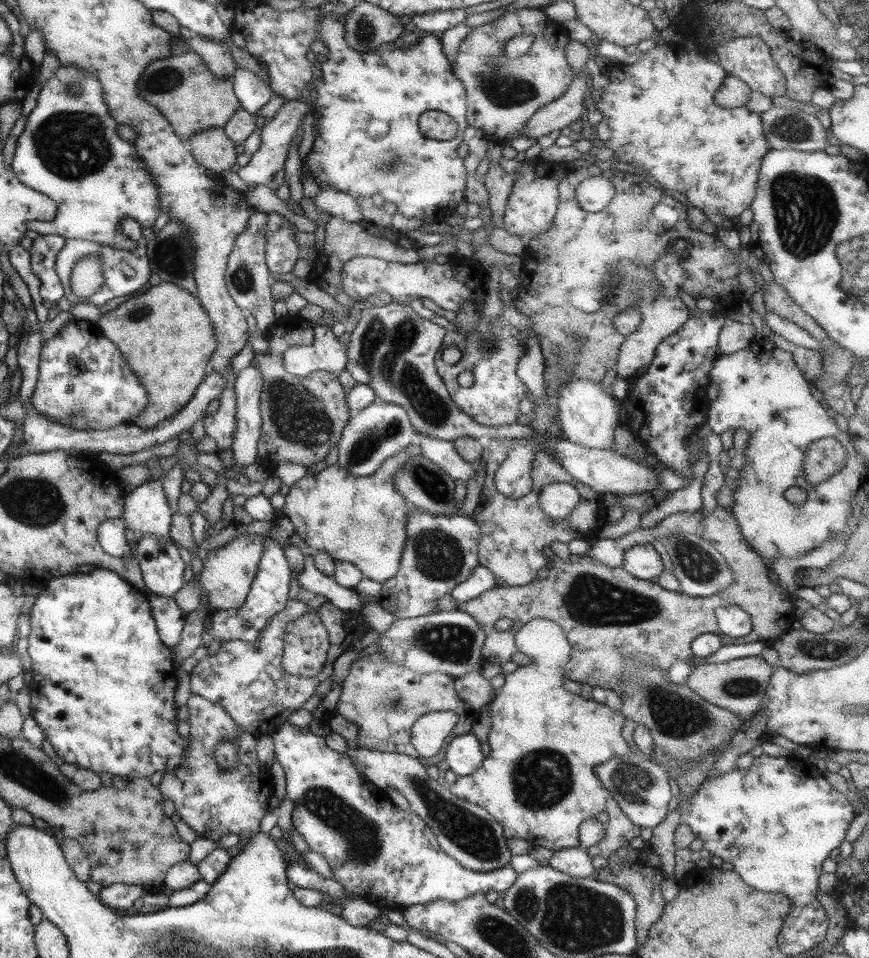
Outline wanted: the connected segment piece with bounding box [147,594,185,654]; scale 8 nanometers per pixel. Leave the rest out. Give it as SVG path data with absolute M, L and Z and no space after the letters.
M149 594L147 602L155 621L159 641L169 648L171 654L171 650L175 650L179 642L185 613L175 605L173 598L162 598Z

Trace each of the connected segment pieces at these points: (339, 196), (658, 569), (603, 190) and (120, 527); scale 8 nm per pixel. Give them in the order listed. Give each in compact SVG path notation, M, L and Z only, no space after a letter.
M331 186L319 187L315 197L318 212L327 212L331 217L339 217L347 222L357 222L362 216L357 201L344 192L331 189Z
M649 543L633 545L623 555L623 570L637 580L650 581L663 572L663 564L659 554Z
M593 176L593 178L581 180L574 190L578 207L589 215L604 212L614 194L613 184L603 176Z
M106 519L97 527L97 542L108 556L113 558L128 558L131 548L125 541L125 523L119 519Z

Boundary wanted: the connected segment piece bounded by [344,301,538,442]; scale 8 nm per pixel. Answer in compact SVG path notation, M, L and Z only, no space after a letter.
M391 301L383 306L376 302L362 305L358 312L360 320L350 326L351 330L344 338L344 368L356 384L367 385L383 402L405 410L415 432L448 441L461 437L477 440L481 436L489 436L496 442L511 438L530 440L538 433L529 425L517 423L492 427L479 425L453 404L434 365L446 333L442 326L419 318L407 303Z

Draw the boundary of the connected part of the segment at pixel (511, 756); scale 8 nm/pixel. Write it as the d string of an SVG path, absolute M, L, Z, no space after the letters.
M533 618L529 622L526 622L513 636L513 643L518 652L521 652L524 656L529 658L530 663L527 666L517 667L514 672L503 674L503 685L495 690L493 700L488 704L487 710L491 717L491 726L488 732L488 745L490 751L487 757L481 761L481 766L477 767L471 774L467 776L457 777L457 780L451 786L447 786L448 791L453 796L465 800L471 804L475 804L487 811L502 828L502 833L505 839L509 838L521 838L525 840L531 847L543 846L551 851L557 849L568 849L578 846L578 826L588 818L601 817L601 813L611 814L611 820L615 820L615 828L611 828L611 832L615 830L615 838L611 838L611 846L609 850L599 850L597 854L603 854L603 858L606 858L609 854L613 854L616 850L619 850L622 846L627 846L629 840L640 836L641 828L635 826L617 807L617 804L613 801L609 791L603 788L601 781L595 774L594 768L597 765L603 764L613 757L630 755L630 748L625 743L623 737L621 737L621 726L626 718L620 713L619 710L611 710L608 706L595 702L591 698L587 698L585 695L576 695L563 689L564 672L563 667L569 660L569 652L571 651L570 644L565 638L564 632L560 626L553 621L545 618Z

